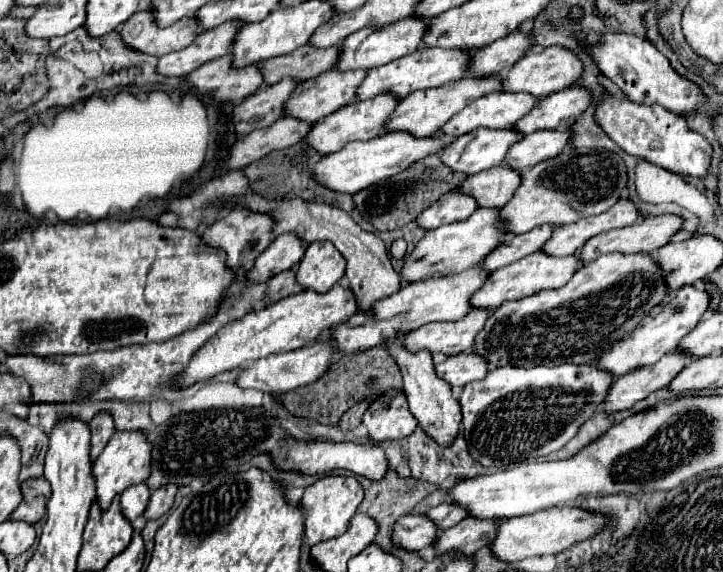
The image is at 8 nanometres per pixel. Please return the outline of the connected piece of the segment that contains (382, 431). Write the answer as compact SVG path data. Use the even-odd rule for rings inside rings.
M387 391L381 399L373 401L363 415L363 423L369 429L369 437L377 441L405 439L417 427L417 419L409 411L403 391Z

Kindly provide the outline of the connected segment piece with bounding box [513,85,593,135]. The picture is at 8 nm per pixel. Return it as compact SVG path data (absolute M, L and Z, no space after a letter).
M573 85L541 99L539 105L523 119L519 119L513 127L523 135L539 129L571 127L577 121L577 117L581 117L589 109L591 101L593 95L589 89Z

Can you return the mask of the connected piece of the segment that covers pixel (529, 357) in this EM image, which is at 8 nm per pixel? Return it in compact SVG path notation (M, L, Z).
M609 253L597 257L593 263L583 265L567 285L559 289L545 289L535 295L523 297L519 301L503 303L493 315L487 319L483 331L475 339L475 351L483 355L493 367L501 365L559 365L559 363L597 363L597 359L609 351L609 347L623 337L631 335L641 319L659 303L663 303L665 293L665 277L653 257L647 253Z

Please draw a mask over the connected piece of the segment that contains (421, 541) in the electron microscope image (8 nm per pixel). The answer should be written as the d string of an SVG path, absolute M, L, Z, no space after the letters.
M405 515L395 523L393 529L393 541L397 541L397 545L411 549L411 551L421 551L425 547L433 547L433 539L437 537L437 523L429 523L429 519L425 519L425 515Z

